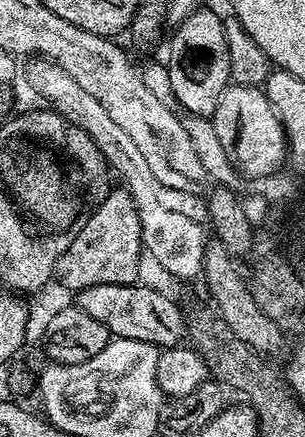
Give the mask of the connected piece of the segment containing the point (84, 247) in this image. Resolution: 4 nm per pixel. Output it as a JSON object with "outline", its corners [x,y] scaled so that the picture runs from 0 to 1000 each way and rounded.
{"outline":[[[387,426],[387,432],[380,432],[377,439],[370,439],[370,435],[351,437],[344,446],[331,451],[328,465],[334,465],[334,469],[328,469],[311,485],[305,478],[305,483],[285,492],[282,513],[262,526],[262,535],[249,542],[249,547],[243,547],[236,563],[220,568],[190,595],[184,638],[233,664],[266,664],[272,659],[285,659],[289,654],[328,654],[331,650],[439,650],[452,638],[452,595],[462,590],[462,581],[472,570],[466,563],[466,519],[459,517],[459,499],[452,497],[452,483],[439,469],[439,458],[426,451],[426,444],[413,437],[410,428]]]}

